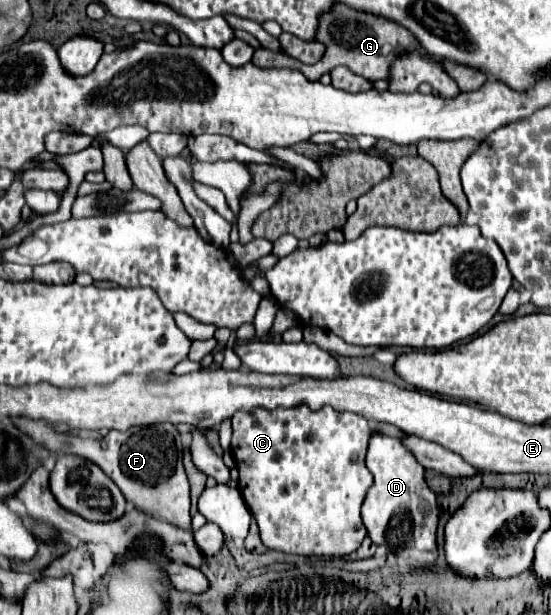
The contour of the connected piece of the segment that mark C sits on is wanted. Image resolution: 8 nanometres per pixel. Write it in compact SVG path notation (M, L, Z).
M295 405L289 409L273 409L267 411L263 407L257 407L255 411L237 411L231 419L233 423L233 437L231 437L231 453L235 457L237 469L239 469L239 491L251 509L259 531L261 531L261 541L267 549L273 551L283 551L283 553L295 553L295 555L325 555L325 557L345 557L351 555L367 535L363 523L361 523L361 503L373 485L373 475L365 465L365 453L369 447L369 439L373 435L373 429L369 427L367 419L361 415L355 415L351 411L335 411L333 407L321 407L319 411L309 409L307 405Z

